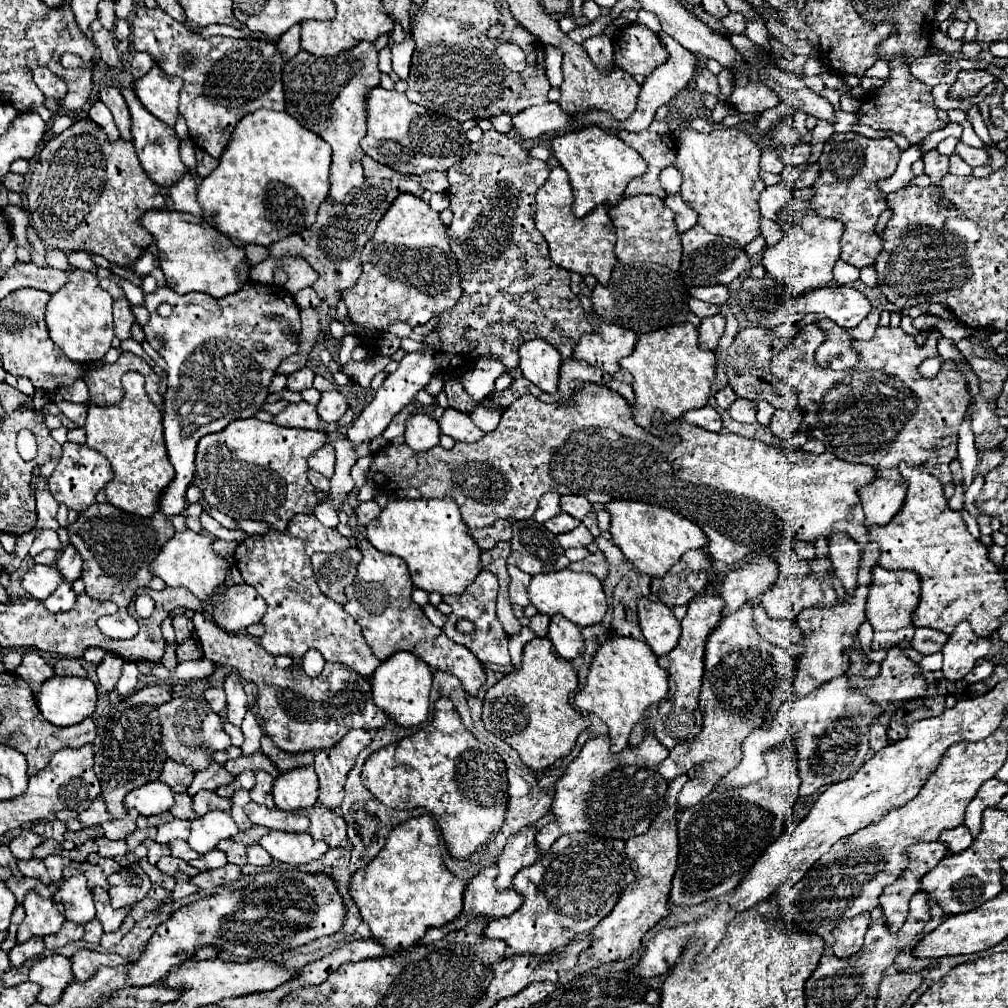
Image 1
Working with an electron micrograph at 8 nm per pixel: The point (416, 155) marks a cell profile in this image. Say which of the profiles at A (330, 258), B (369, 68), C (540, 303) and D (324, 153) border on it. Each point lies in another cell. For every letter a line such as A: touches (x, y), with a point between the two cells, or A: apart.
A: touches (390, 167)
B: touches (366, 121)
C: touches (462, 159)
D: apart

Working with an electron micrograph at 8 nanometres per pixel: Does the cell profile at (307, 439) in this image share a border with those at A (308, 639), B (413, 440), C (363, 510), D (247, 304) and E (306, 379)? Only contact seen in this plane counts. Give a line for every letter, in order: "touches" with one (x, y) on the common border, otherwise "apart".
A: touches (290, 521)
B: apart
C: apart
D: touches (212, 433)
E: apart

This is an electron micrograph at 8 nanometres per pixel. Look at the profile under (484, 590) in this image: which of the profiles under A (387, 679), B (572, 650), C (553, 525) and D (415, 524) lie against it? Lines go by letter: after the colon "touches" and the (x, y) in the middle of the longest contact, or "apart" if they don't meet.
A: apart
B: apart
C: apart
D: touches (466, 589)

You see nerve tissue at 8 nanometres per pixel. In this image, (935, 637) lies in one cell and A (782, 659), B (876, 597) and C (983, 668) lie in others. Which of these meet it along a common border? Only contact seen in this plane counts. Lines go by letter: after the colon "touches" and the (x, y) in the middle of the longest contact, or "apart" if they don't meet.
A: apart
B: touches (912, 637)
C: apart

